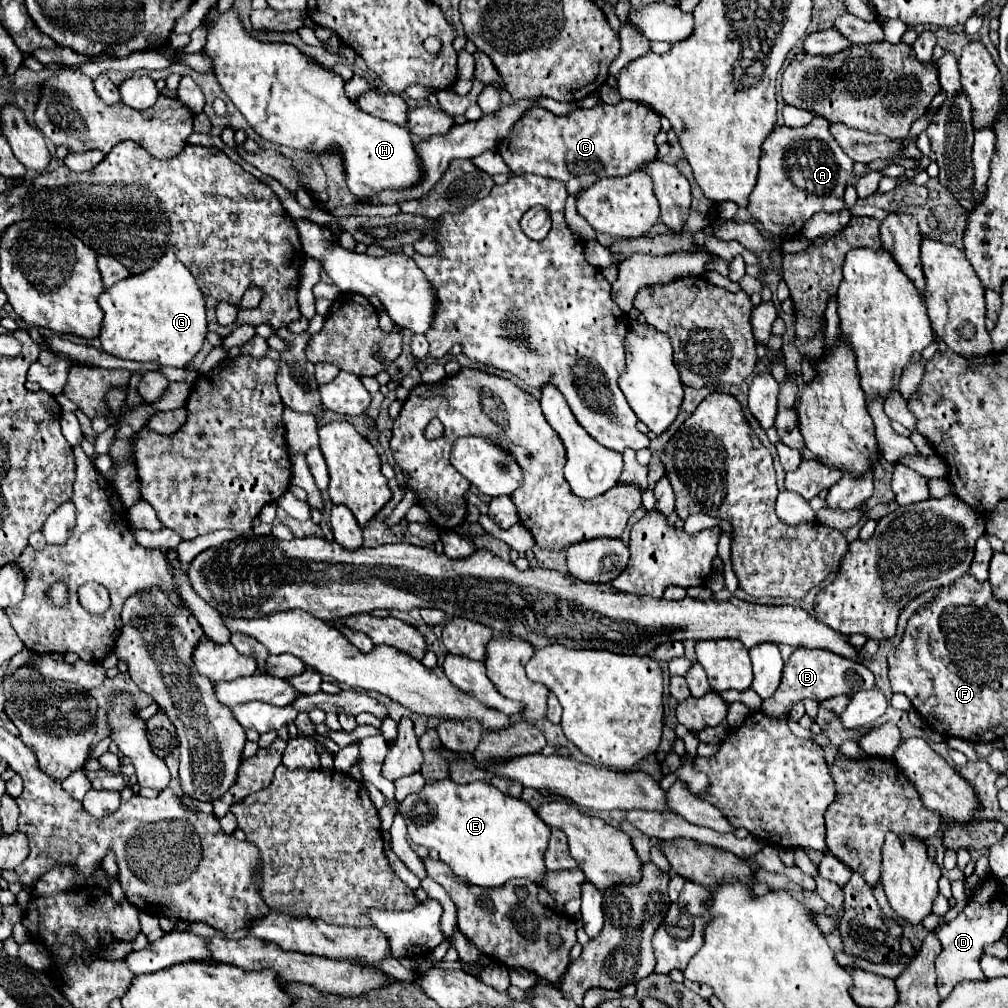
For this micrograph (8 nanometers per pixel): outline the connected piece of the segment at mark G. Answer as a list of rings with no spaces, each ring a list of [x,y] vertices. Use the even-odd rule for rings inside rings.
[[[172,254],[160,258],[148,272],[134,274],[104,290],[98,304],[104,312],[102,350],[116,358],[186,368],[206,340],[208,320],[202,292],[190,270]]]

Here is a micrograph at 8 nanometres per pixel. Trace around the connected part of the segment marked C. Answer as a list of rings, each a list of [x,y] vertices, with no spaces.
[[[622,100],[616,106],[598,104],[588,110],[574,110],[568,116],[554,116],[544,108],[530,108],[514,124],[508,138],[500,142],[500,156],[514,174],[540,174],[566,184],[568,194],[582,192],[600,178],[626,176],[640,164],[656,160],[654,144],[660,132],[660,118],[640,102]]]

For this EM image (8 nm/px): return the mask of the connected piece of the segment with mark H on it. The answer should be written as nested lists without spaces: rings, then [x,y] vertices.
[[[212,8],[206,20],[212,22],[212,26],[208,30],[208,42],[204,50],[214,62],[214,74],[222,84],[224,92],[230,96],[230,100],[248,120],[250,128],[256,134],[260,134],[264,140],[290,148],[300,148],[316,156],[336,146],[344,154],[344,164],[348,170],[348,178],[346,178],[348,188],[358,200],[370,198],[372,194],[378,194],[386,188],[392,190],[408,188],[422,178],[420,160],[416,156],[408,130],[362,112],[346,96],[344,80],[336,72],[320,64],[312,64],[306,54],[302,54],[298,48],[290,44],[264,44],[246,36],[238,20],[238,12],[234,8],[226,10],[224,14],[218,14],[216,8]]]

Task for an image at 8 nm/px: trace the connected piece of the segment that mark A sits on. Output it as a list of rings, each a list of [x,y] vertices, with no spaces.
[[[814,118],[804,128],[780,126],[762,144],[758,184],[750,194],[748,212],[772,238],[794,236],[816,212],[840,212],[844,208],[842,196],[852,166],[854,160],[832,138],[824,118]]]

